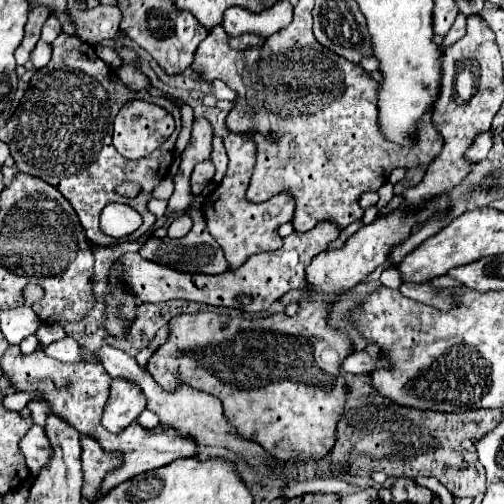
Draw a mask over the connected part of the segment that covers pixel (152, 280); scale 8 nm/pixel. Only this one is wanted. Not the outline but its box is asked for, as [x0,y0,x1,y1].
[122,221,342,313]

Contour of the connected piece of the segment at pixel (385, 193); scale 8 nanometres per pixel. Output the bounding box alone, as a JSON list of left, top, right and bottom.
[378,183,392,211]

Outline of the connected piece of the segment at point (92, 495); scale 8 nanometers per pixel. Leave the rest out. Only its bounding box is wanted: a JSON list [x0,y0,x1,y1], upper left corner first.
[80,437,120,501]

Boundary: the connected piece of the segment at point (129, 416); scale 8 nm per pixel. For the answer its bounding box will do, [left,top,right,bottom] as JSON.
[102,381,144,433]

